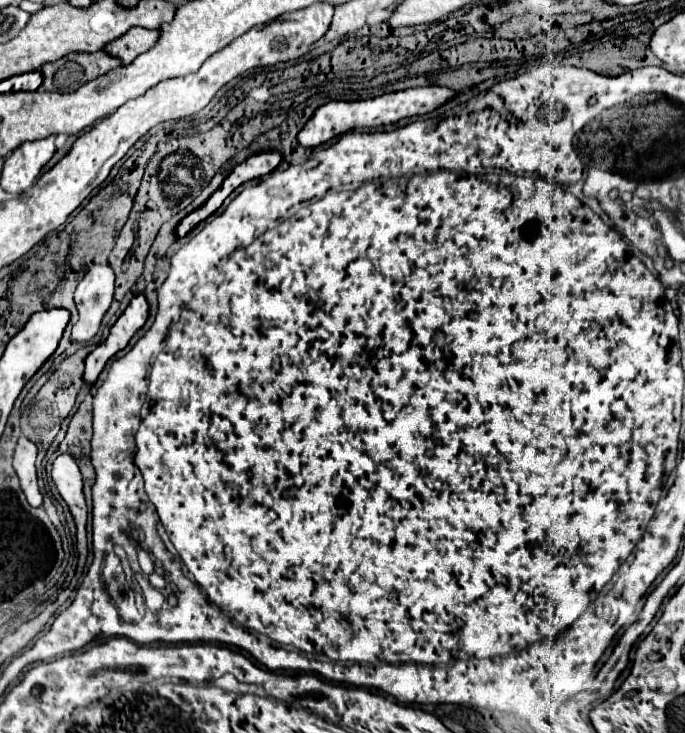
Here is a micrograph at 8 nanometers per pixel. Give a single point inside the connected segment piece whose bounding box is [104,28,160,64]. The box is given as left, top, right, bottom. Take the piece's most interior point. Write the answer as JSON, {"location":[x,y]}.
{"location":[138,40]}

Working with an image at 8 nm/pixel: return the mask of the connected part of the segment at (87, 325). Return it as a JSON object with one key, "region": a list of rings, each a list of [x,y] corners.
{"region":[[[94,264],[80,280],[74,292],[80,312],[78,324],[72,326],[72,338],[78,342],[92,340],[100,330],[100,322],[114,300],[114,272],[108,264]]]}

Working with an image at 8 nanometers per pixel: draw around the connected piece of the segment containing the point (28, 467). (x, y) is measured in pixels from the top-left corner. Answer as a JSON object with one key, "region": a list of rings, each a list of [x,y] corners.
{"region":[[[20,438],[14,450],[14,470],[20,478],[22,492],[26,494],[26,500],[30,506],[40,506],[42,504],[42,494],[38,488],[38,478],[36,478],[36,446],[28,438]]]}

